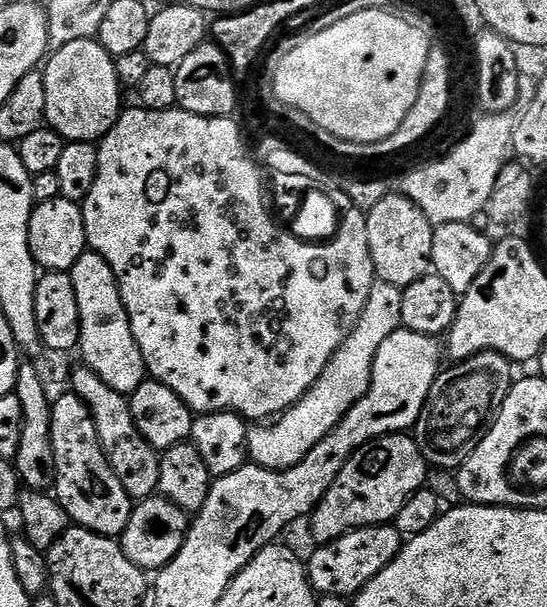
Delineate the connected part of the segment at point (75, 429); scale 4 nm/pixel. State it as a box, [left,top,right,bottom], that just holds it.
[51,393,135,537]

